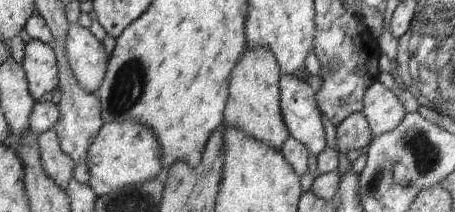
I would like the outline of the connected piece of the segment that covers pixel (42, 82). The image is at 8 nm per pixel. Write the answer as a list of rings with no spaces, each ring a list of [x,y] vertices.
[[[30,39],[25,44],[21,65],[33,99],[38,101],[44,94],[56,90],[59,83],[59,70],[51,45]]]

